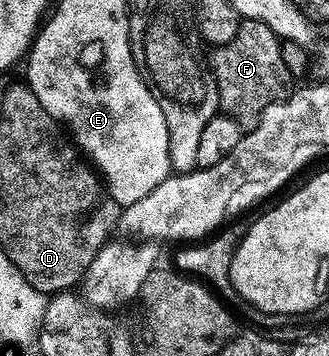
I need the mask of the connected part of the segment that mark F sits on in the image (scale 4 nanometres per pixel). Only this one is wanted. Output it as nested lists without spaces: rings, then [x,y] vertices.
[[[244,20],[235,41],[216,48],[212,53],[211,70],[217,83],[217,102],[224,114],[235,120],[256,120],[273,103],[284,99],[291,91],[287,65],[281,56],[282,40],[263,25],[263,21]]]

